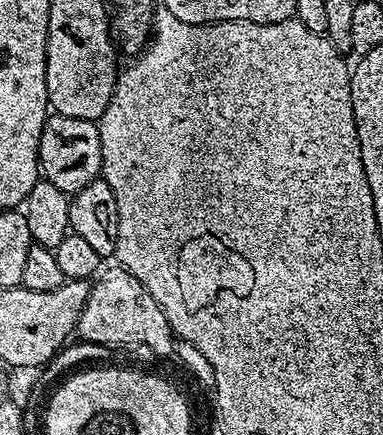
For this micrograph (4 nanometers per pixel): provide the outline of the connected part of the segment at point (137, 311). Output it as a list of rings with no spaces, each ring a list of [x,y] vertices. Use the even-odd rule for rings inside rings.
[[[104,270],[91,283],[91,292],[75,326],[78,338],[85,343],[103,343],[112,349],[119,349],[122,343],[136,343],[159,355],[170,356],[174,352],[177,336],[165,313],[159,308],[157,301],[153,301],[153,297],[147,292],[147,286],[125,270],[114,270]]]

